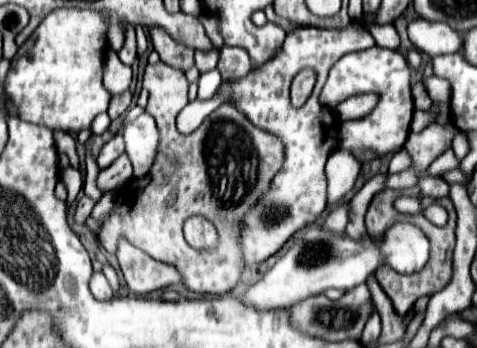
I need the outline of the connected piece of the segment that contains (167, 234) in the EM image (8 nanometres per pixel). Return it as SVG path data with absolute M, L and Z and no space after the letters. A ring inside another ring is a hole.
M157 62L155 66L145 68L143 88L149 90L149 102L147 102L145 110L157 120L157 128L159 128L159 148L157 148L155 162L143 178L135 178L125 188L119 190L115 206L111 208L109 214L105 214L103 218L89 218L87 226L95 232L95 236L99 238L99 242L103 244L103 248L109 254L117 252L119 240L127 240L133 246L137 246L139 250L147 252L151 258L165 262L169 266L175 266L179 270L187 290L199 292L199 294L227 294L235 288L235 284L239 282L241 270L243 270L239 266L239 258L241 258L241 254L239 254L239 234L241 234L239 216L243 216L251 206L255 206L259 194L263 194L263 190L267 190L267 186L271 184L271 178L279 172L279 168L283 164L283 144L279 142L279 138L253 126L247 120L247 116L243 116L239 112L213 112L209 118L205 118L205 122L193 134L187 134L187 136L179 134L179 130L175 126L175 118L189 104L187 86L189 86L189 82L187 82L183 70L179 70L179 68L175 70L173 66L167 66L165 62ZM209 164L213 164L213 174L215 174L213 180L223 180L223 200L219 200L219 196L217 196L217 186L211 180ZM195 214L207 218L211 224L217 226L219 244L213 250L197 250L187 244L187 240L183 236L183 224L187 218L191 218Z

